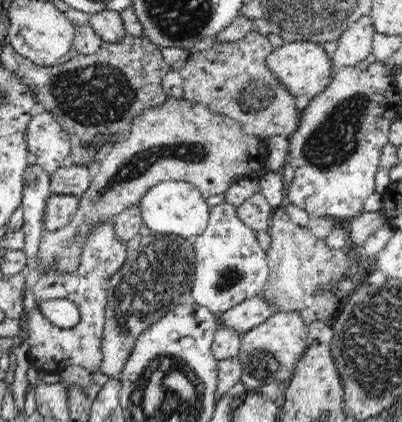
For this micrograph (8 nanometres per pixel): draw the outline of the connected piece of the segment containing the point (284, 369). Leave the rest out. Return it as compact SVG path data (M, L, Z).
M278 311L264 320L262 324L241 334L240 352L238 352L238 357L242 361L240 381L247 390L261 388L266 383L272 384L276 380L283 381L285 384L288 382L295 370L296 363L310 345L306 326L300 313Z

